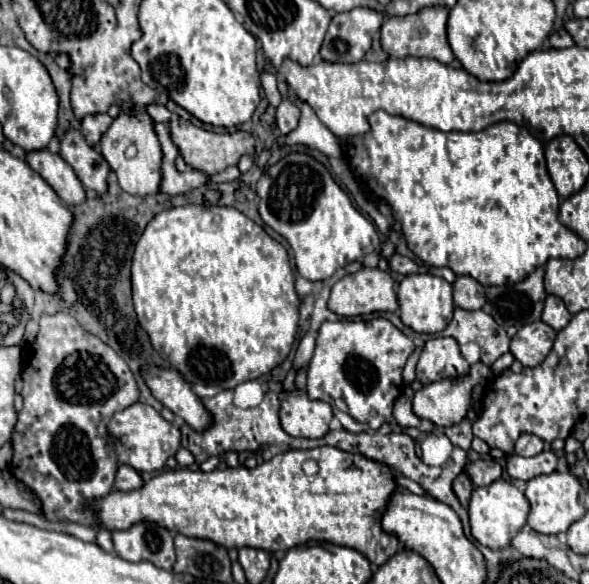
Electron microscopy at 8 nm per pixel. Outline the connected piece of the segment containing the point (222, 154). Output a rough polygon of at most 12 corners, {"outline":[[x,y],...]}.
{"outline":[[170,119],[170,137],[186,163],[222,173],[254,157],[246,131],[212,133]]}

